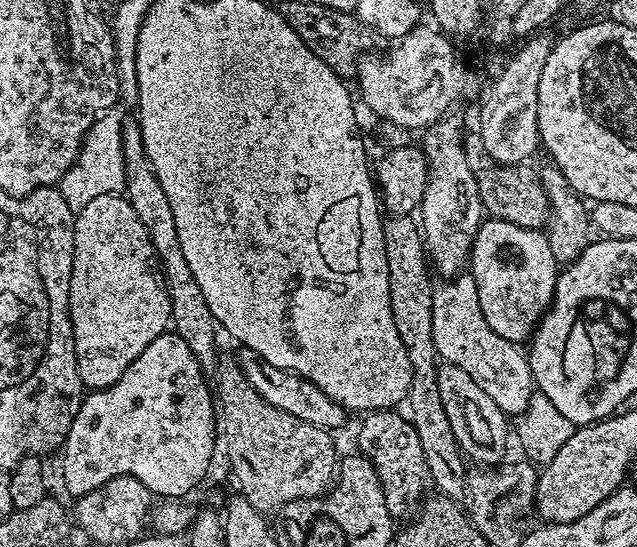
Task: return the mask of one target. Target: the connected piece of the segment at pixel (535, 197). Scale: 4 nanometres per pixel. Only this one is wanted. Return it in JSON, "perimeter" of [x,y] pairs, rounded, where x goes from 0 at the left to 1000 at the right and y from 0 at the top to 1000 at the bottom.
{"perimeter":[[[741,236],[736,245],[733,241],[725,260],[739,313],[744,316],[746,329],[750,331],[752,360],[757,362],[765,395],[841,420],[852,420],[865,406],[865,371],[854,340],[849,338],[846,318],[838,309],[835,313],[834,303],[788,305],[772,296],[763,285],[763,269],[752,238]]]}

